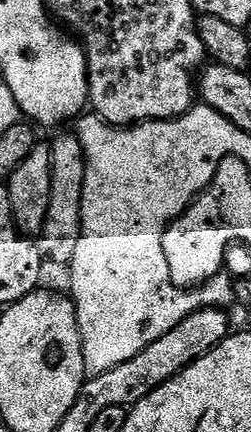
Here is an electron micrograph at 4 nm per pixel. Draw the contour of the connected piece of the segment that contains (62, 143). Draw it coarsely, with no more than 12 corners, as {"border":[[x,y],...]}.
{"border":[[71,133],[50,142],[53,188],[41,234],[66,266],[83,226],[87,153]]}

